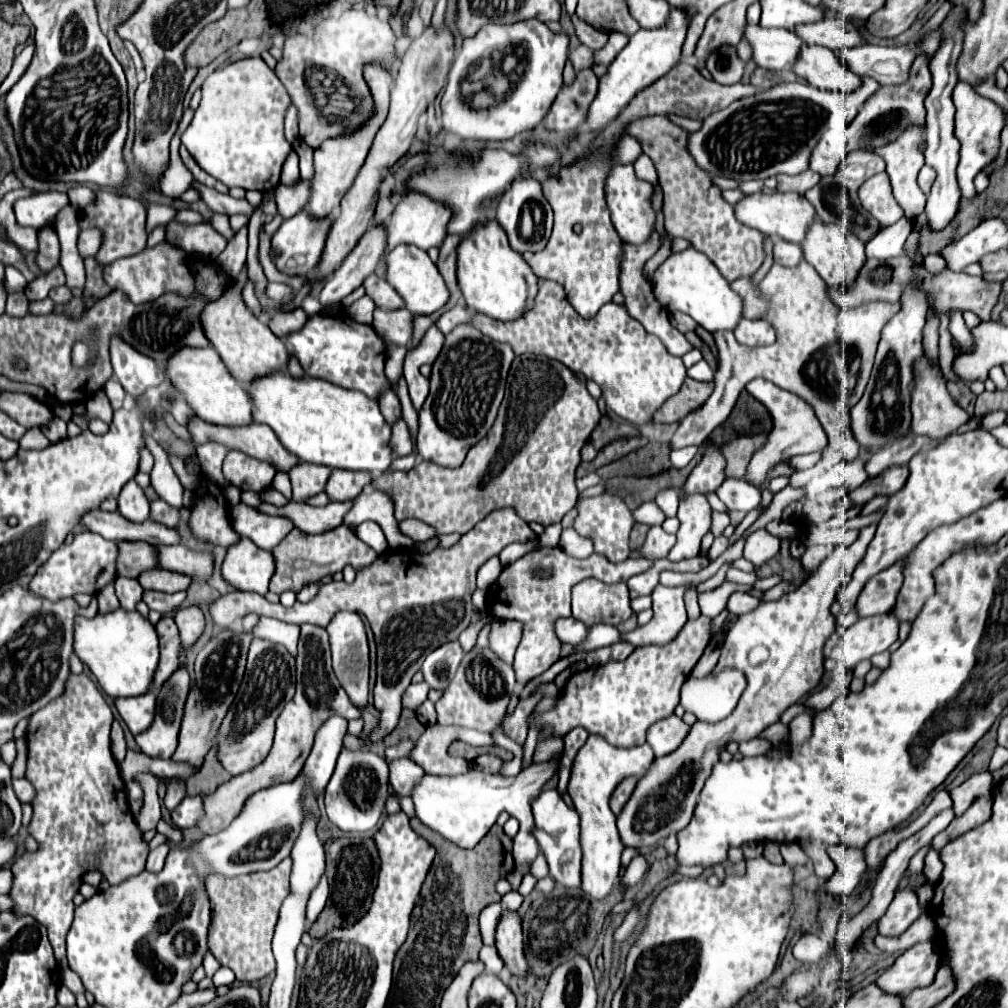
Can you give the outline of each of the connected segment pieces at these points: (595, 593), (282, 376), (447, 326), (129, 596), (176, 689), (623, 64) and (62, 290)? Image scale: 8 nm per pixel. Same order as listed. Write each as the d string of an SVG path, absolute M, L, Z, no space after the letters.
M580 581L572 587L572 617L586 625L598 621L618 625L632 615L626 583L604 585L602 581Z
M278 371L276 375L266 375L264 379L256 379L256 383L246 387L252 395L252 417L256 423L270 425L280 443L296 455L300 461L326 465L332 469L350 469L350 471L370 471L370 473L384 473L390 463L390 425L384 421L378 403L366 397L360 391L342 389L334 383L314 379L314 377L300 377L294 379L286 371Z
M456 305L454 309L446 311L446 313L438 319L438 327L440 327L442 333L450 333L456 325L460 325L460 323L470 323L470 319L472 319L472 313L470 313L468 309L464 309L462 305Z
M118 577L116 579L116 595L120 599L120 605L128 611L136 609L136 601L142 599L142 587L138 579L128 579L128 577Z
M188 665L172 673L172 679L156 695L156 715L152 727L136 735L136 743L142 753L150 757L170 759L178 745L180 721L184 715L184 703L190 691Z
M670 7L668 13L668 23L660 29L640 29L636 31L628 45L618 53L618 57L612 61L608 67L608 73L600 79L600 89L598 95L588 111L586 125L592 131L600 131L606 127L610 119L616 119L620 111L630 103L630 99L644 87L652 85L656 79L660 79L664 73L668 73L678 61L680 61L680 49L686 39L686 31L690 25L690 13L678 7Z
M58 287L58 289L52 289L50 291L50 299L58 305L64 305L64 303L70 303L72 301L72 291L68 287Z

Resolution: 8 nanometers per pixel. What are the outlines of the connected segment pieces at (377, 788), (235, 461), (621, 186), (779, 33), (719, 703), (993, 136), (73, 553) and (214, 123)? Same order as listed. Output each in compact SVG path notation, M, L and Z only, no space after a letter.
M342 751L334 775L326 787L326 815L342 831L370 831L388 799L388 765L370 751Z
M230 451L222 466L226 479L242 491L264 491L270 487L276 469L270 463L252 459L240 451Z
M614 165L608 173L608 179L604 181L604 197L608 203L608 211L614 223L614 229L618 231L620 239L626 243L640 245L644 243L652 233L652 223L656 219L656 213L652 209L652 185L648 181L642 181L634 175L632 165Z
M750 23L744 27L742 39L752 47L752 59L756 65L770 71L788 69L804 45L802 39L792 35L792 31L766 29Z
M736 669L710 673L702 679L690 677L682 685L680 705L686 713L696 715L698 721L718 723L726 719L744 693L746 677Z
M960 81L956 83L952 91L952 103L956 107L954 115L954 127L956 127L956 139L960 141L960 163L956 174L962 197L974 199L976 189L973 184L974 175L982 171L984 165L996 159L998 147L1000 147L1000 131L1004 127L1004 111L990 99L980 97L968 83Z
M90 531L78 533L70 545L62 545L48 559L48 563L40 567L40 571L28 583L28 589L34 595L44 597L48 601L60 601L76 593L94 595L102 587L106 587L112 579L116 579L116 557L118 557L116 541L106 541L104 537Z
M260 57L240 59L224 65L222 69L216 69L206 77L202 85L202 101L180 139L192 153L192 157L198 161L198 165L228 187L258 189L262 193L274 191L280 183L282 163L292 149L292 145L284 139L284 115L290 105L292 99L286 87Z

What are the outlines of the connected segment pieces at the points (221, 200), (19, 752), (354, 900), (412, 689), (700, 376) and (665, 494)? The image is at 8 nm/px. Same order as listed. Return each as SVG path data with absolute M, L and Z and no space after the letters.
M194 183L196 189L200 189L202 193L202 199L208 203L210 209L214 209L216 213L224 213L224 215L234 215L234 213L242 213L246 215L248 219L252 217L252 213L256 211L254 205L250 205L246 199L234 199L232 195L224 195L224 193L218 193L216 189L210 189L202 183Z
M20 721L14 729L16 735L16 759L12 763L12 777L22 777L24 775L24 767L26 767L26 737L24 737L24 729L26 729L26 721Z
M362 835L362 837L348 837L348 839L330 839L324 843L324 851L326 851L326 877L330 883L330 897L326 907L310 927L310 937L314 939L322 937L324 933L332 931L342 923L356 921L368 911L374 887L377 885L379 870L376 869L376 845L372 837Z
M422 681L422 683L410 683L408 691L404 691L402 695L402 707L408 707L408 709L418 709L424 701L426 701L426 695L428 695L428 685Z
M702 359L702 361L698 361L696 365L692 365L690 369L688 369L688 375L692 377L692 379L696 379L696 381L712 381L714 379L714 371L708 367L708 363Z
M670 487L670 489L662 489L656 493L658 507L666 513L666 517L676 517L676 509L678 509L678 493Z

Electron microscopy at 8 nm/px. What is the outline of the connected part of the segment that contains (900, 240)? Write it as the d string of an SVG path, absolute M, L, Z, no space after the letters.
M906 217L900 219L898 223L882 229L872 241L866 243L868 259L872 259L872 257L874 259L890 259L890 257L902 255L910 229L912 229L912 221L908 221Z

